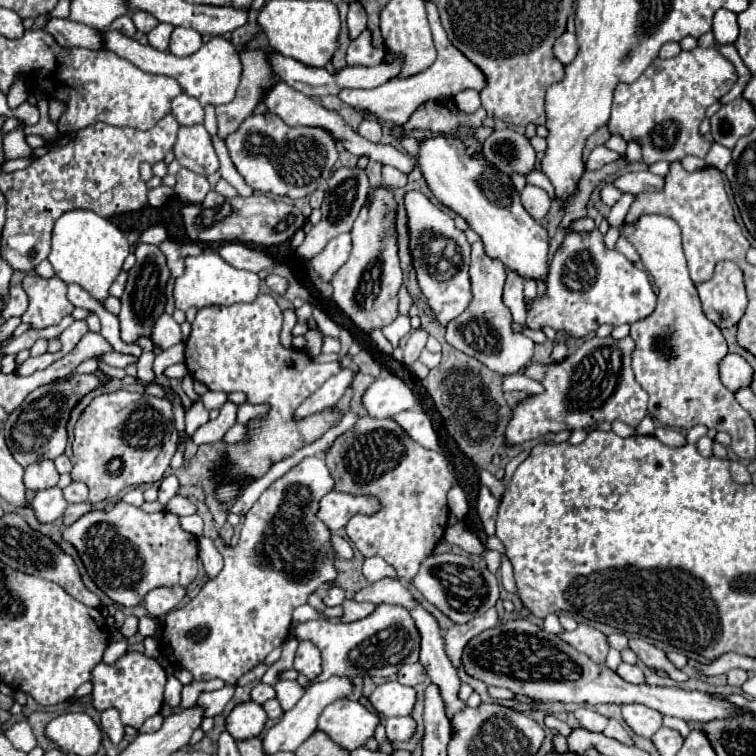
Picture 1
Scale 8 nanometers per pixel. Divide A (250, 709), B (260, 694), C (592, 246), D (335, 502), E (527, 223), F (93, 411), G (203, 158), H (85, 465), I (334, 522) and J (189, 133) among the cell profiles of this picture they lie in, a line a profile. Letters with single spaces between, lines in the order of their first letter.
A
B
C
D I
E
F H
G J

